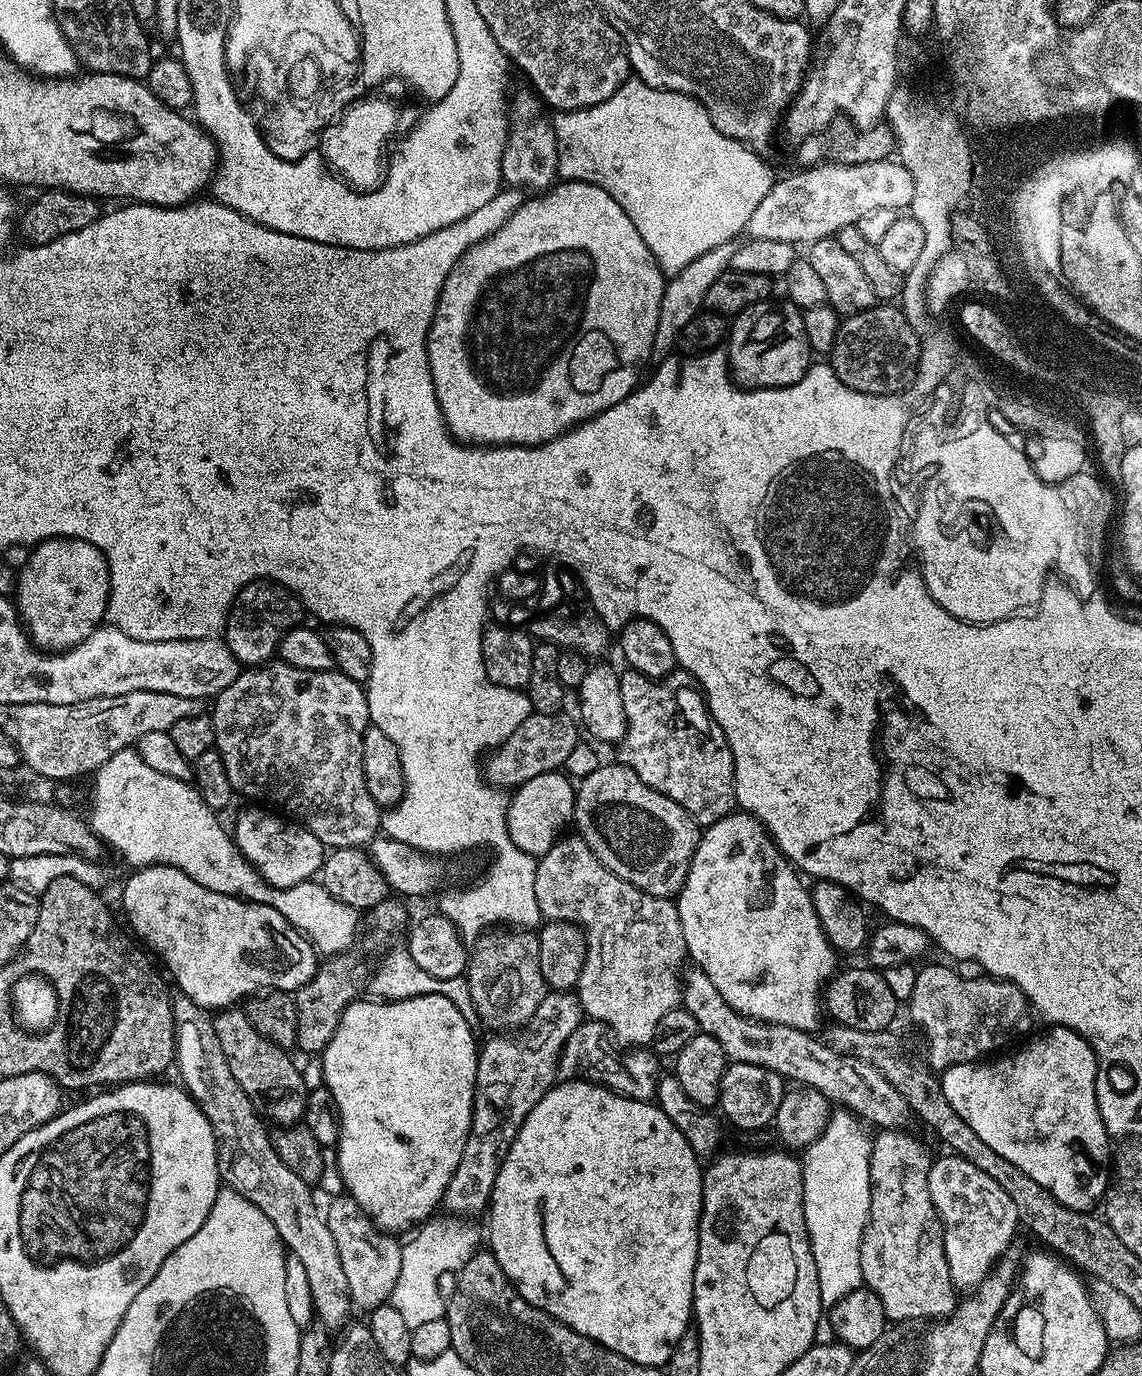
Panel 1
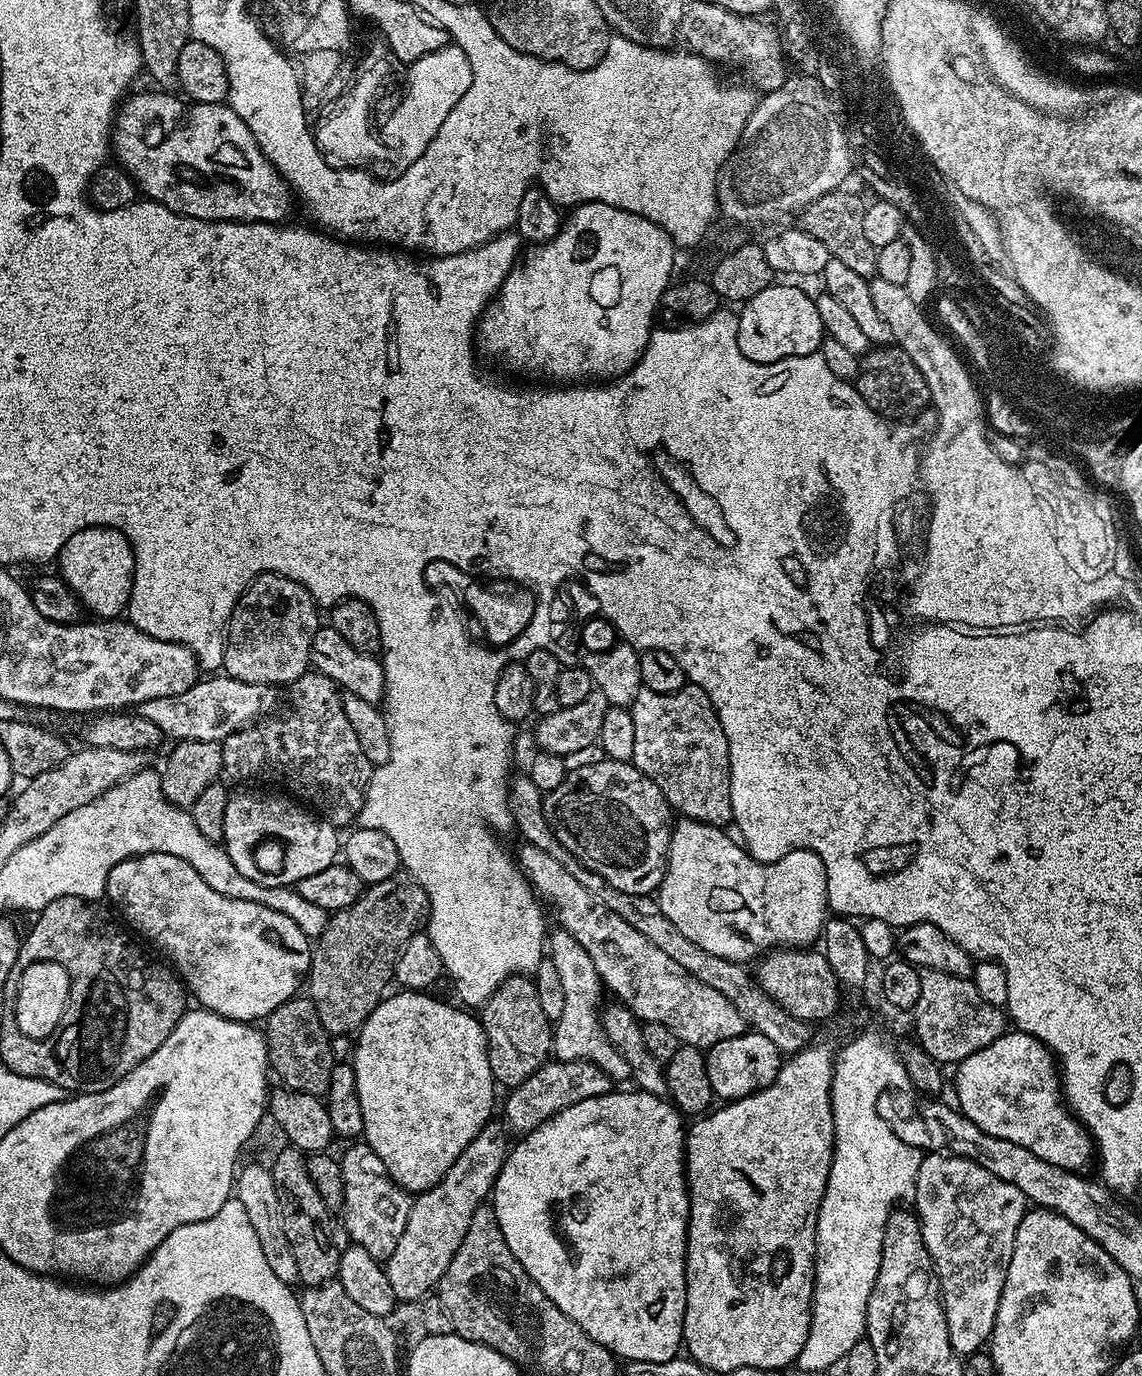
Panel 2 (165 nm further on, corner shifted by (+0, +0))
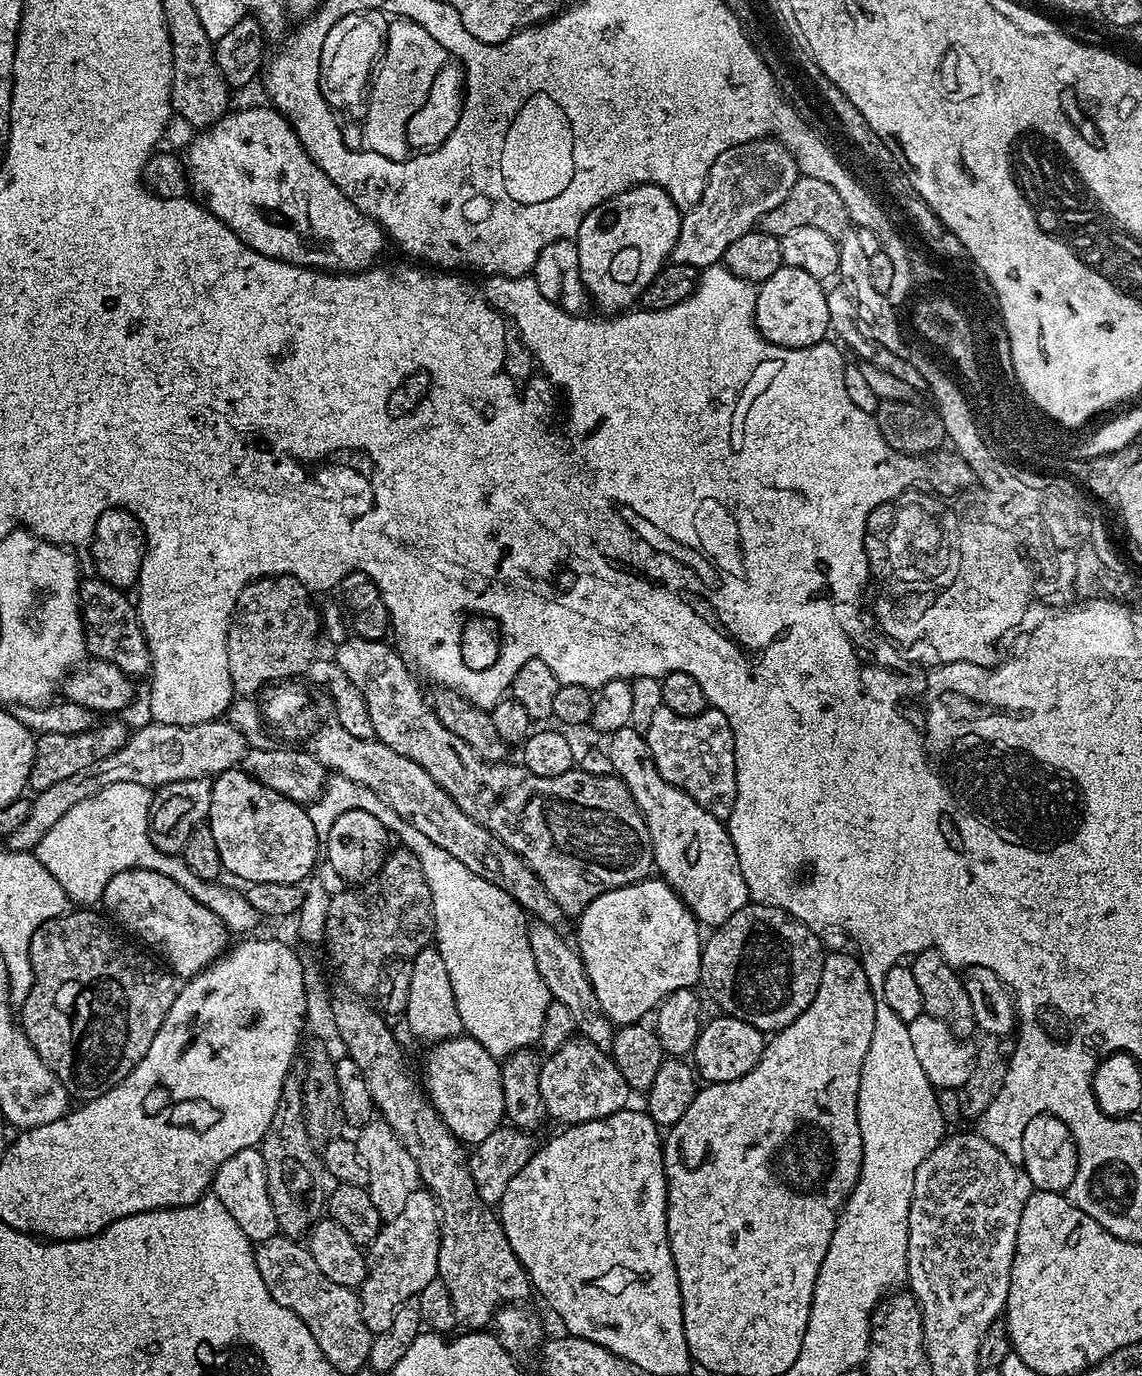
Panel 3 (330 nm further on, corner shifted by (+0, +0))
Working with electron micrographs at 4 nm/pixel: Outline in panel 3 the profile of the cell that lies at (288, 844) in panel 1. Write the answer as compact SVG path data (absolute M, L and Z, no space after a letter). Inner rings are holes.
M239 767L212 780L206 826L214 834L218 854L222 854L224 872L248 884L300 884L313 875L312 867L322 856L322 839L315 832L307 807L262 786Z

